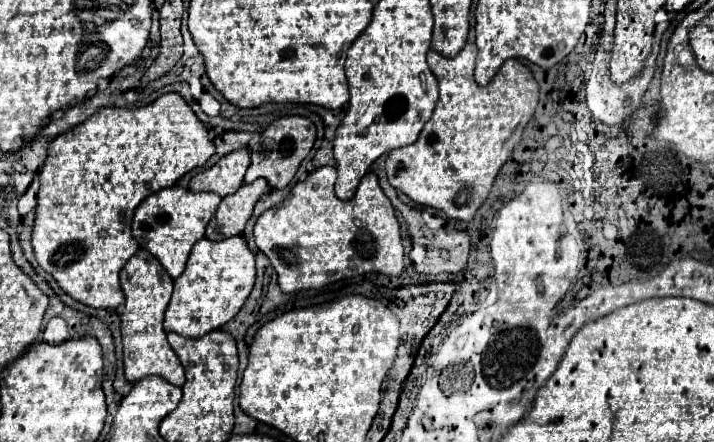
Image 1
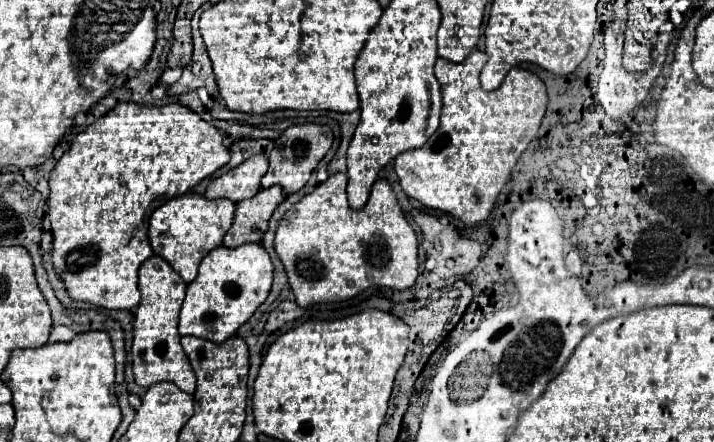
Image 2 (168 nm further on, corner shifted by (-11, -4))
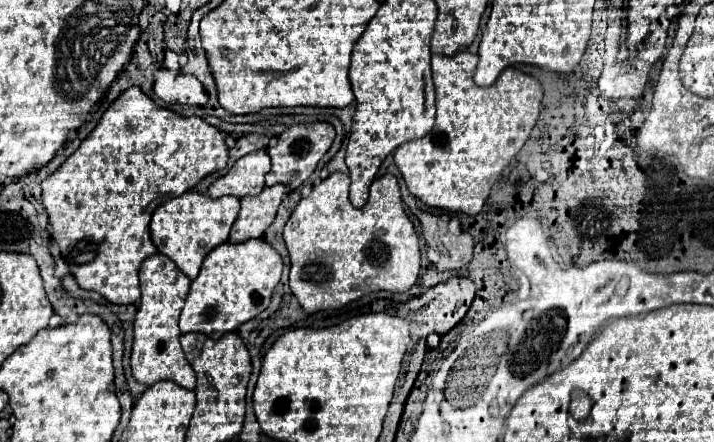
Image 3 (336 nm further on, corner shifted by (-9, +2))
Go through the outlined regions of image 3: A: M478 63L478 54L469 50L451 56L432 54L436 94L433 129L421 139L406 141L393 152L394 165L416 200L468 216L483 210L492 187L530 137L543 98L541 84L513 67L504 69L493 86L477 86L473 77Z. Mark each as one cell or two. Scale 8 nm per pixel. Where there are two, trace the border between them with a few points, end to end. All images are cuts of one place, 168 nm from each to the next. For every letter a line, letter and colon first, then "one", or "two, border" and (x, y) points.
A: one

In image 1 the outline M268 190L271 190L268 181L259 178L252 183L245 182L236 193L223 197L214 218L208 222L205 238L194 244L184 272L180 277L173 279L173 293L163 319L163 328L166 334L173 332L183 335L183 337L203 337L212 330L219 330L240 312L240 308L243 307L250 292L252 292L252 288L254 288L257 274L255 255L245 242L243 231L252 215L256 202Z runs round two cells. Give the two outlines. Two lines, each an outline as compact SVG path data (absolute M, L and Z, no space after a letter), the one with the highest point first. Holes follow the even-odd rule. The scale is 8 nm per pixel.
M264 178L244 183L236 193L223 197L214 215L208 222L205 238L222 241L228 237L243 234L256 202L271 187Z
M243 234L228 237L222 241L203 238L194 244L186 268L180 277L173 279L173 293L165 312L163 328L168 332L178 333L183 337L203 337L212 330L219 330L240 312L248 299L256 279L255 255L245 242Z

